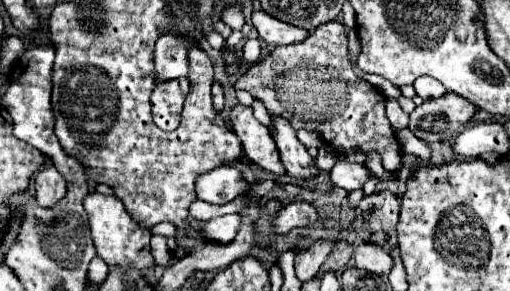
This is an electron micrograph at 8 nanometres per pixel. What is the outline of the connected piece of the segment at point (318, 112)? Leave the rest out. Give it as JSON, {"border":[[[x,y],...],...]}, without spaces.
{"border":[[[333,20],[319,26],[319,30],[311,30],[309,38],[303,42],[277,46],[263,60],[251,64],[239,76],[235,88],[245,88],[253,98],[263,100],[271,114],[279,112],[279,88],[317,88],[317,92],[309,92],[309,96],[299,96],[299,104],[301,100],[305,104],[309,100],[309,106],[293,108],[295,112],[301,112],[301,116],[289,116],[295,130],[307,128],[319,132],[339,154],[355,148],[365,154],[377,150],[389,172],[395,172],[401,166],[401,146],[385,116],[385,96],[353,74],[347,58],[347,34],[341,22]]]}

